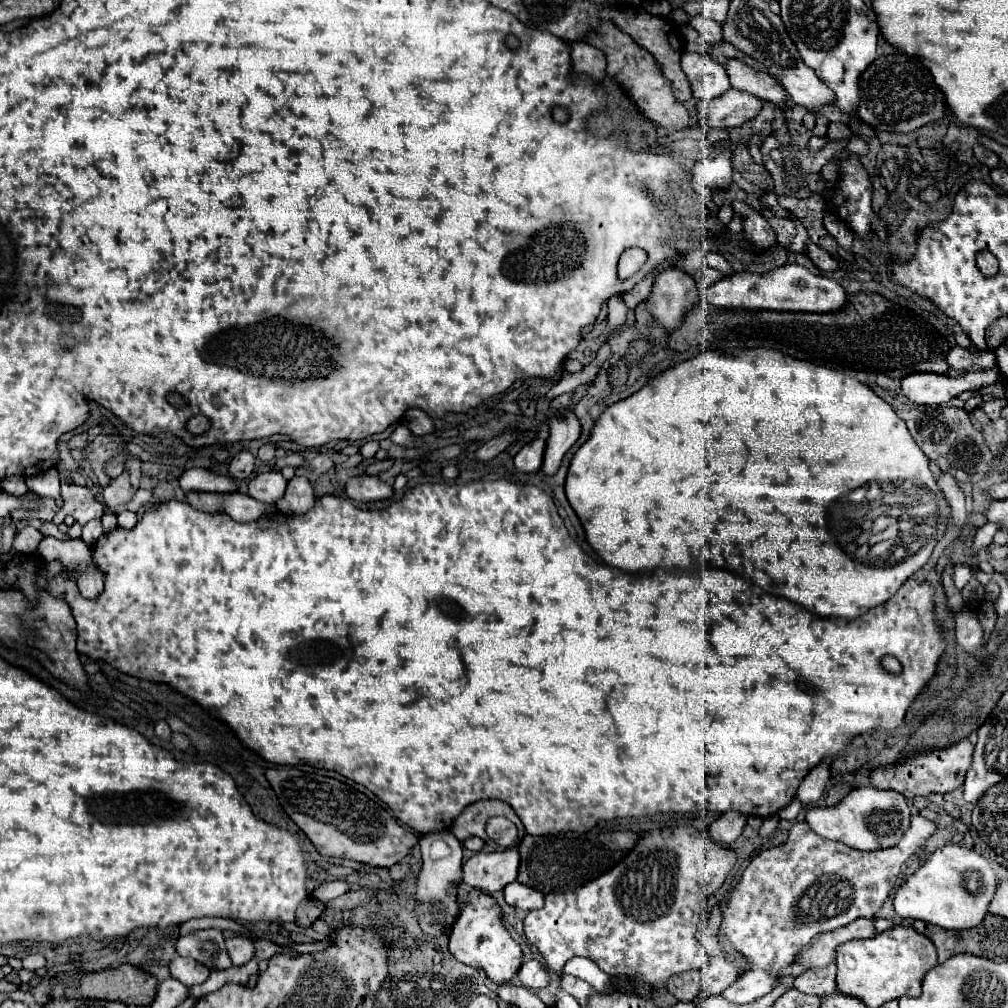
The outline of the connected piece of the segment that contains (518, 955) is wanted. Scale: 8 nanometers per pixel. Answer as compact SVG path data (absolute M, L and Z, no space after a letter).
M473 889L467 895L467 907L457 917L453 931L449 935L449 951L453 953L453 957L457 957L457 961L461 961L465 965L483 969L495 985L509 983L517 975L517 971L523 963L521 947L513 941L509 931L501 925L499 913L501 913L501 909L491 895L487 895L479 889Z

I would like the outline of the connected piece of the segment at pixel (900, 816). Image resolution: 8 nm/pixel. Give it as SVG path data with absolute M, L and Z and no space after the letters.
M875 787L853 789L835 807L813 807L807 811L807 825L825 839L841 841L853 849L875 851L887 849L901 841L911 825L911 809L907 799L897 791L881 791Z

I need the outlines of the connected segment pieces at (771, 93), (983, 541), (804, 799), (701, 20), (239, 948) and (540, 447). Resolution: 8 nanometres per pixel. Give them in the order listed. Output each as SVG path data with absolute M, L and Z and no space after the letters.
M727 59L723 63L723 67L729 75L733 89L753 93L765 101L773 101L775 105L785 103L785 93L781 89L781 85L771 75L767 75L763 71L755 71L753 67L745 65L739 59Z
M985 523L975 533L975 547L987 547L993 535L999 531L999 523Z
M821 763L801 781L801 785L797 789L797 801L801 801L801 805L815 803L821 797L827 781L829 781L829 767L825 763Z
M697 15L693 19L693 27L701 33L701 37L705 39L705 43L713 45L713 43L723 43L723 37L721 37L721 27L713 21L713 19L705 19L703 15Z
M233 937L233 939L227 939L227 951L233 965L245 965L247 961L251 961L255 947L247 937Z
M533 439L515 455L513 463L523 473L535 473L541 469L543 451L545 451L545 439Z

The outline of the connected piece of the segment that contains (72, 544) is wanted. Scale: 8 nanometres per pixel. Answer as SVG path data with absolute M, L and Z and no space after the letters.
M45 537L37 550L45 561L61 561L63 569L73 573L85 599L95 599L103 591L103 571L95 565L91 547L87 547L81 539L59 541L55 537Z

